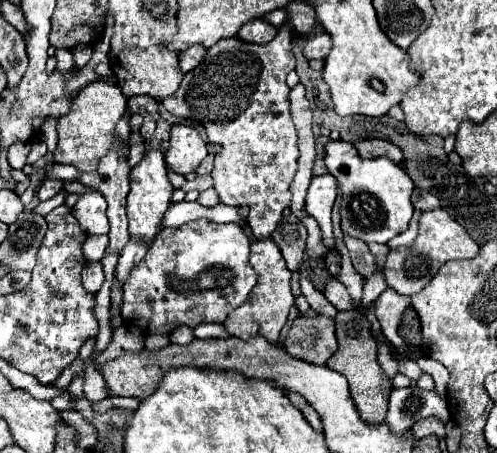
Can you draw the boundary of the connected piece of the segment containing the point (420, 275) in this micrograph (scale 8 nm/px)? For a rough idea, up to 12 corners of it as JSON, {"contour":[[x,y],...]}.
{"contour":[[444,209],[424,211],[418,237],[390,249],[388,287],[420,293],[446,261],[478,245]]}

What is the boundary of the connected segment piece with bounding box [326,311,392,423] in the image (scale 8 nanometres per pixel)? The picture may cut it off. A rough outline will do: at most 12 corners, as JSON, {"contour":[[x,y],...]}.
{"contour":[[338,311],[338,351],[362,421],[382,423],[392,383],[362,311]]}

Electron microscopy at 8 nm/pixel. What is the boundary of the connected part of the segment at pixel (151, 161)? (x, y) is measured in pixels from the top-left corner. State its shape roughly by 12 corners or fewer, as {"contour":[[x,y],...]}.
{"contour":[[164,155],[130,171],[128,233],[154,241],[172,203]]}

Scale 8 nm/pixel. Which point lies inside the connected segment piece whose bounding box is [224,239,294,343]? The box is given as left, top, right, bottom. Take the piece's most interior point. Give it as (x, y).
(267, 308)

